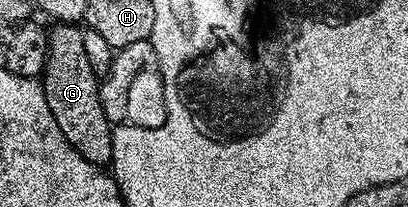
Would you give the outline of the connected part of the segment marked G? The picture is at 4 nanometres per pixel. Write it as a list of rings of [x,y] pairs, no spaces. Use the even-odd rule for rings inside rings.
[[[55,23],[48,32],[48,50],[46,69],[43,70],[40,83],[44,98],[48,98],[48,110],[60,126],[60,134],[90,164],[109,165],[112,158],[112,134],[114,128],[104,114],[100,102],[100,76],[92,70],[88,54],[84,54],[84,31],[77,23]]]

